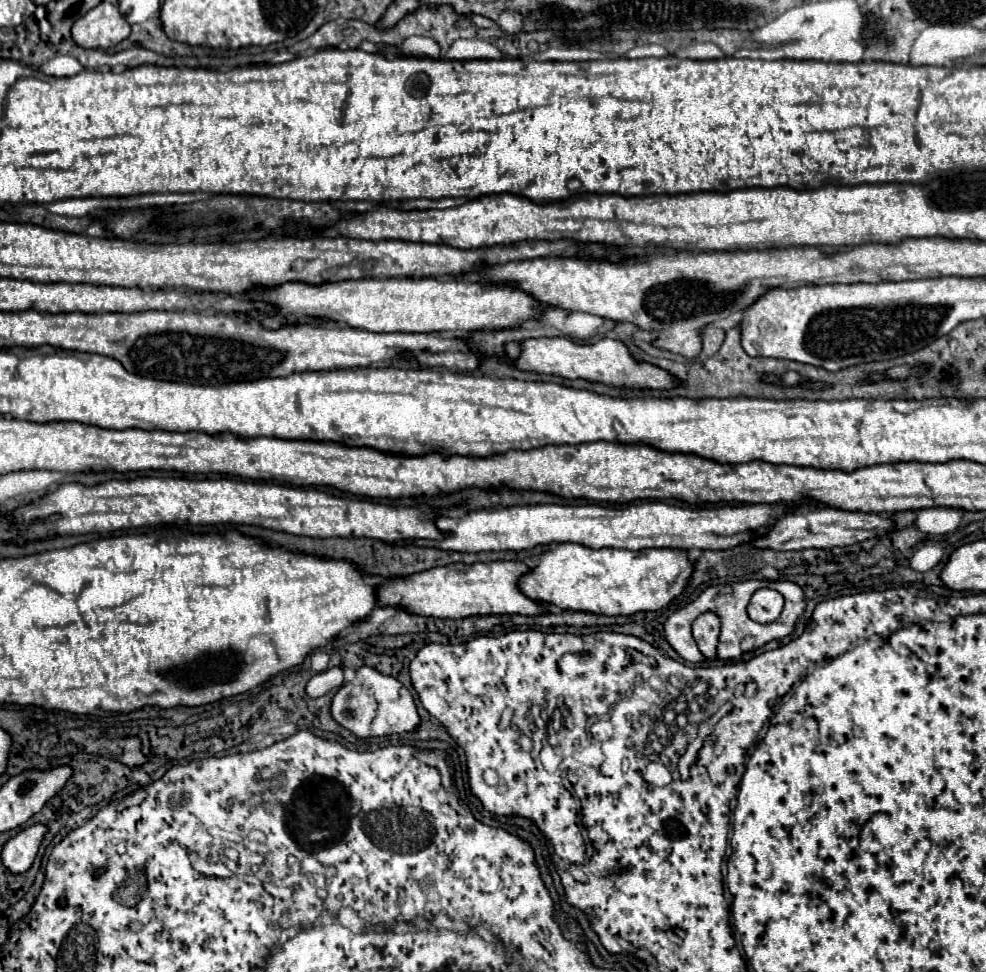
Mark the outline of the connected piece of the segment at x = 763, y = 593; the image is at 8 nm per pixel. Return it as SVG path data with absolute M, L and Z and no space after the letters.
M761 588L753 594L749 606L747 606L747 612L749 612L749 618L759 622L759 624L771 624L779 618L783 610L783 596L777 592L777 590L771 590L771 588Z

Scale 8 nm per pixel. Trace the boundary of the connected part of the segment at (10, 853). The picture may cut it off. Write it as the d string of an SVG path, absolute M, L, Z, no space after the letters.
M35 824L17 832L13 838L9 838L1 850L3 866L13 874L27 872L35 860L35 854L41 846L45 832L47 832L47 826Z

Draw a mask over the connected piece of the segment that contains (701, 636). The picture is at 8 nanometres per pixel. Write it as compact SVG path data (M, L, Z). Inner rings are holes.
M705 612L693 622L693 638L705 660L715 660L717 652L713 648L713 612Z

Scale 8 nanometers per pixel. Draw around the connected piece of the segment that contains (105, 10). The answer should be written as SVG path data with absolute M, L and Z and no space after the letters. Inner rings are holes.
M101 2L91 8L85 16L75 20L71 34L77 46L107 50L125 40L131 32L131 26L123 20L117 6L109 2Z

